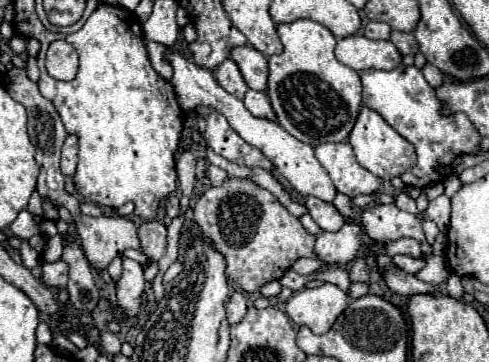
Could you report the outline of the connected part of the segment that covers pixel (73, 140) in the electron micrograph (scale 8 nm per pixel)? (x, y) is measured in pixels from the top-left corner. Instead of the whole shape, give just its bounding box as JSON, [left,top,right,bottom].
[60,134,78,176]

